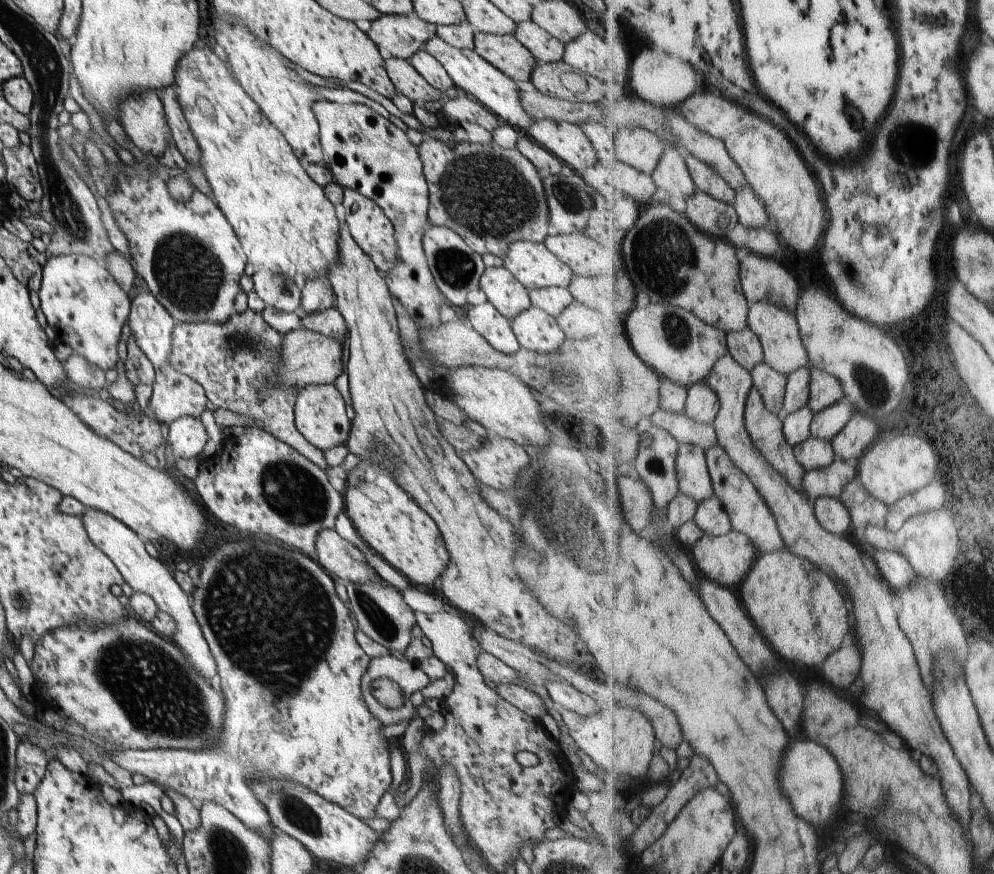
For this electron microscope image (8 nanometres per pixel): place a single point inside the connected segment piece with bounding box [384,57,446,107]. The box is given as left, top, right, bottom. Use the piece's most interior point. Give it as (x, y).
(406, 79)

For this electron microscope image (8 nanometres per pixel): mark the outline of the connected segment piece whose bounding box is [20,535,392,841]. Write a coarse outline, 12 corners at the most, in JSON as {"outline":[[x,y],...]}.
{"outline":[[243,535],[192,610],[226,703],[211,749],[107,754],[269,841],[249,787],[359,819],[392,782],[370,657],[320,563]]}

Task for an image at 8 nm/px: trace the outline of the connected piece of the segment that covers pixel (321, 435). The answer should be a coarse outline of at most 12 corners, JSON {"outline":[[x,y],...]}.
{"outline":[[333,384],[295,402],[298,432],[318,453],[346,444],[351,420]]}

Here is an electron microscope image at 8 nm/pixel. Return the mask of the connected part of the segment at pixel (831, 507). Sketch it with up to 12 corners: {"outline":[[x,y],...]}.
{"outline":[[840,498],[815,500],[817,515],[833,533],[850,530],[851,508]]}

